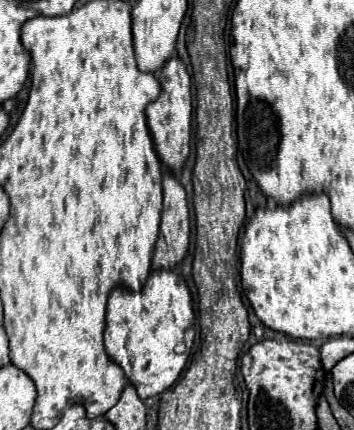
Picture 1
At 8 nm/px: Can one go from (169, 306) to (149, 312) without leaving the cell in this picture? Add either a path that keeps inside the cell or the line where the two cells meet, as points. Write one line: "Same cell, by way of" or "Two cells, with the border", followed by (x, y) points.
Same cell, by way of (160, 312)

